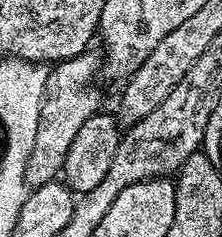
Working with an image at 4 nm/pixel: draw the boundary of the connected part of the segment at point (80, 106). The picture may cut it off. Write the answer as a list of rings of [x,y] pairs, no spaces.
[[[88,50],[72,60],[60,60],[50,69],[45,95],[39,104],[39,115],[33,124],[33,150],[25,166],[23,183],[28,189],[45,186],[62,173],[65,154],[69,152],[69,146],[73,146],[77,130],[100,111],[99,92],[91,85],[95,75],[101,72],[101,56],[96,52]]]

